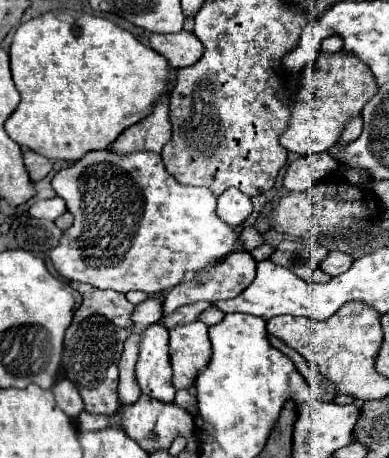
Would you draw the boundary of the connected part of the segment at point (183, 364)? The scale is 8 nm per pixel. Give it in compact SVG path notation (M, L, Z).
M192 322L186 326L174 326L168 334L174 386L176 390L188 388L198 372L208 364L212 354L208 326L204 322Z

